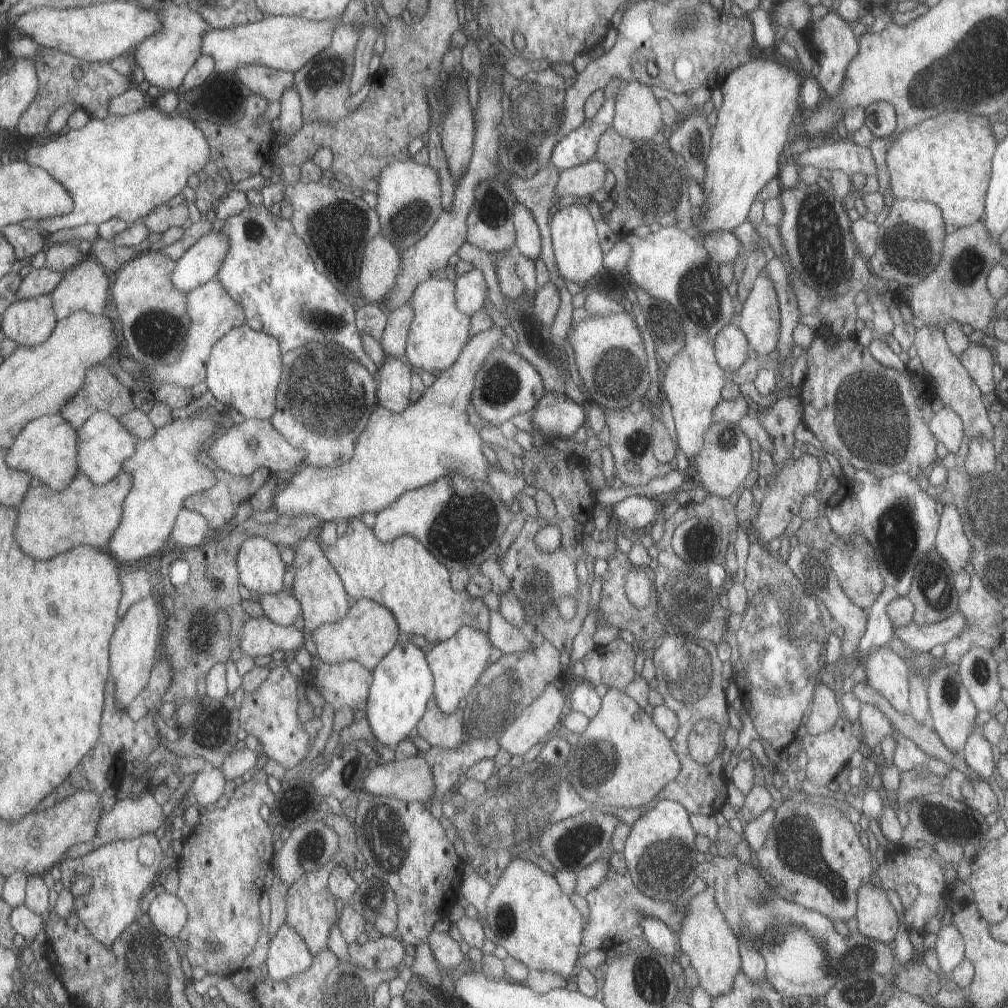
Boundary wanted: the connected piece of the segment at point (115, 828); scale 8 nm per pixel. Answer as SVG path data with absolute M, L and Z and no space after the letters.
M145 790L141 796L131 796L131 798L127 798L127 800L119 800L119 804L115 806L115 810L103 816L99 836L97 836L93 842L73 846L67 858L83 858L83 856L87 856L87 854L97 852L99 848L103 848L103 846L107 846L107 844L121 842L121 840L137 840L137 838L141 838L141 836L145 836L145 834L157 832L157 830L163 828L163 826L165 826L167 830L171 830L171 820L169 820L169 816L165 816L163 806L155 800L153 792L151 792L151 790Z

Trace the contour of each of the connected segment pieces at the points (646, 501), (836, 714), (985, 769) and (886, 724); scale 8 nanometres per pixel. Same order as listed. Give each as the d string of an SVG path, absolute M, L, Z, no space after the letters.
M627 496L623 502L615 504L613 510L621 522L625 522L637 536L645 530L647 524L655 524L655 506L659 502L655 498L645 496Z
M819 684L819 688L815 690L809 720L805 724L807 734L809 736L819 736L819 734L825 734L825 732L833 730L833 726L837 724L837 720L841 716L843 716L841 702L837 700L835 690L829 690L825 684Z
M973 732L967 738L961 756L969 764L969 768L975 770L983 780L993 776L993 770L997 766L997 748L981 732Z
M863 704L861 712L859 712L859 732L861 732L861 740L869 746L875 748L885 736L893 734L893 724L889 722L889 718L875 706L875 704Z

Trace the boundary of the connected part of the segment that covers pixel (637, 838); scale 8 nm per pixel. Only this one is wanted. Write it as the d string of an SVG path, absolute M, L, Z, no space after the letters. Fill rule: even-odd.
M659 800L647 814L643 814L629 832L629 838L625 842L623 854L625 862L631 874L631 882L639 892L643 892L647 898L669 902L673 904L679 896L687 892L687 888L695 880L695 828L689 820L691 812L685 810L685 806L673 802L673 800Z

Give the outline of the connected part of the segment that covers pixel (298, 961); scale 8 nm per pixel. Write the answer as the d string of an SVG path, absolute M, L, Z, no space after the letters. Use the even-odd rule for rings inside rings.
M285 922L285 926L277 932L275 938L269 938L269 952L267 952L267 970L269 976L273 976L275 980L287 980L295 974L307 972L311 966L315 964L315 952L311 950L309 942L305 940L305 936L295 930L293 926L289 926L289 922Z

